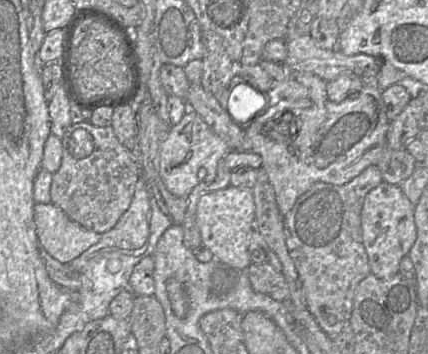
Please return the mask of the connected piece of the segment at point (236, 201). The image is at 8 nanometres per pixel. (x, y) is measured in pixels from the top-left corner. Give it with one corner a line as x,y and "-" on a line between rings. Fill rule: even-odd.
229,185
226,188
202,193
196,207
196,222
202,245
208,248
222,266
245,270
250,264
248,241
255,228
255,202
250,189

